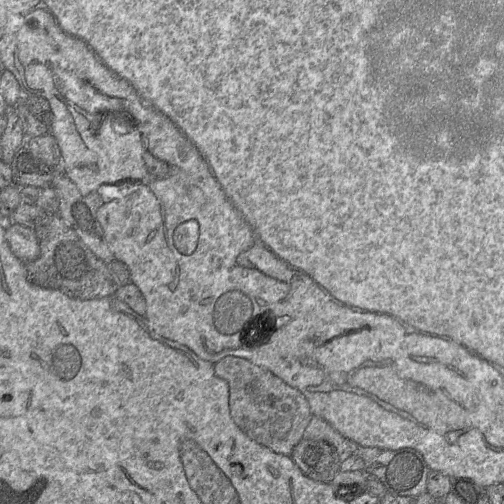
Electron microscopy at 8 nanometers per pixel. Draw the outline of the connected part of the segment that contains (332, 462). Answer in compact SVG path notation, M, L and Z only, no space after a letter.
M302 439L290 457L305 476L318 482L330 483L340 471L340 455L322 440Z

